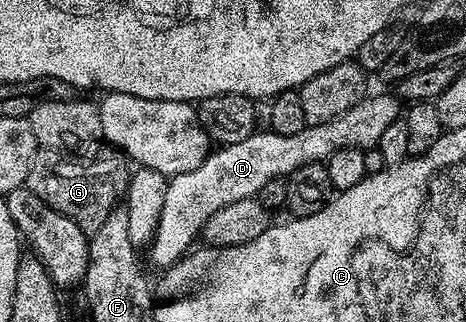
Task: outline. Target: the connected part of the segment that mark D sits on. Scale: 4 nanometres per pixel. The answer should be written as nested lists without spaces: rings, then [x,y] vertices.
[[[371,96],[355,103],[345,114],[333,118],[324,124],[308,124],[301,130],[301,134],[277,134],[270,130],[256,130],[249,138],[245,138],[236,144],[224,144],[216,147],[195,170],[185,170],[185,174],[177,174],[167,181],[165,190],[165,206],[161,206],[161,218],[157,222],[157,230],[151,236],[149,251],[151,260],[157,267],[163,270],[170,269],[171,265],[182,260],[188,252],[192,251],[193,245],[200,239],[203,228],[215,211],[221,210],[233,202],[250,200],[258,197],[259,192],[265,186],[265,182],[273,182],[280,178],[290,177],[291,173],[306,164],[319,164],[326,161],[328,156],[333,155],[342,148],[362,148],[364,150],[378,145],[381,134],[385,134],[394,120],[400,119],[401,108],[391,96]]]

